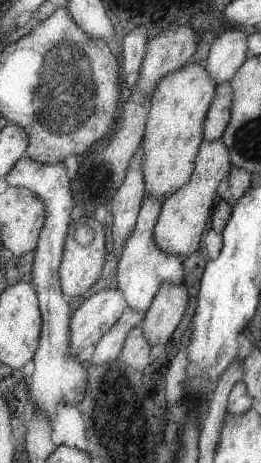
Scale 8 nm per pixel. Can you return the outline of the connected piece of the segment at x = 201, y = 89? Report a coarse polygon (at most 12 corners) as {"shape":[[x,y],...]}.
{"shape":[[203,62],[153,90],[143,132],[145,198],[191,182],[203,140],[231,118],[231,86]]}

